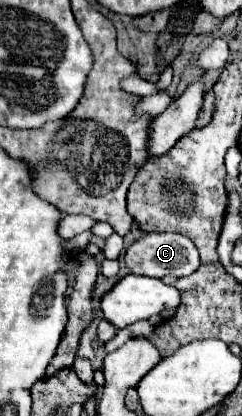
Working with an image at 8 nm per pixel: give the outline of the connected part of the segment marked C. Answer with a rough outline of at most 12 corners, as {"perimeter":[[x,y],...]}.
{"perimeter":[[147,233],[125,253],[131,273],[191,275],[193,241],[179,233]]}

